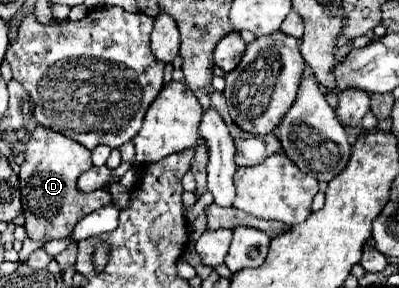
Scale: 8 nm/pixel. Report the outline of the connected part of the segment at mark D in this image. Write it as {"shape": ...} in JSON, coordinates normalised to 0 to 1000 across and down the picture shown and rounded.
{"shape":[[[90,441],[85,462],[75,469],[75,490],[70,490],[70,510],[65,510],[65,559],[50,573],[50,677],[55,677],[55,726],[60,726],[60,753],[65,753],[65,809],[70,809],[70,830],[80,837],[130,837],[130,830],[170,830],[190,788],[190,774],[251,726],[251,719],[266,719],[281,705],[281,677],[271,656],[241,656],[241,663],[201,663],[195,656],[195,615],[201,601],[231,587],[231,545],[226,545],[226,524],[216,524],[216,514],[190,490],[130,455],[130,448],[110,448],[110,441]]]}

